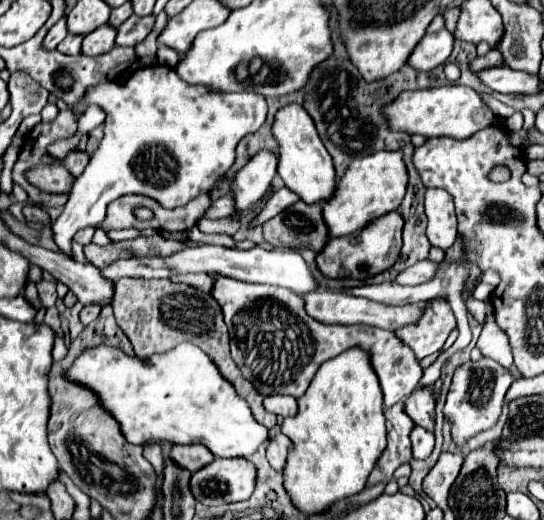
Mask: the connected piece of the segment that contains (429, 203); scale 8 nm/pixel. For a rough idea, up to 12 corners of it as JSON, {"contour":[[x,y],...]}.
{"contour":[[425,194],[431,246],[447,250],[458,236],[451,194]]}

